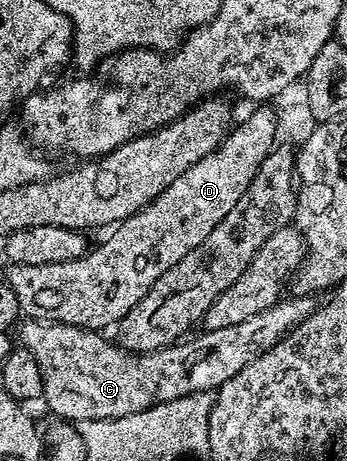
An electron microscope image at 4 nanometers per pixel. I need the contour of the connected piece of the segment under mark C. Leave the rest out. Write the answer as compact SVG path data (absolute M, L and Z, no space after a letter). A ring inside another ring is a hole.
M295 295L289 299L279 299L270 308L242 322L201 331L194 338L187 337L150 353L122 349L111 339L106 340L99 331L41 319L24 321L18 340L38 361L43 382L41 397L52 416L74 424L99 423L133 415L158 403L189 397L194 390L219 389L251 360L286 336L316 307L311 295Z

